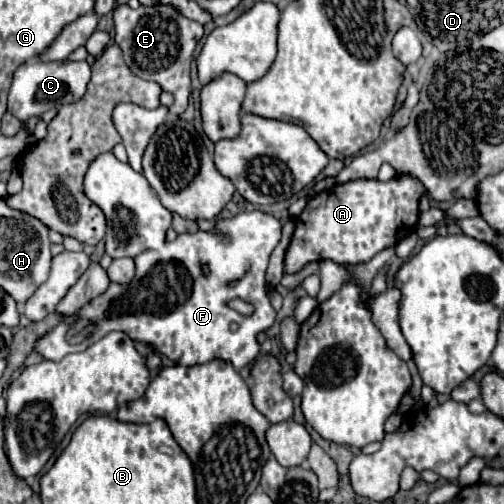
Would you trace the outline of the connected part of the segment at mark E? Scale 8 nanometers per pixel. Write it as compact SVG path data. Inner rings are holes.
M128 4L118 6L114 10L114 24L116 36L114 42L120 46L128 68L144 78L154 80L162 86L164 92L174 96L174 104L170 106L170 114L180 116L190 98L190 62L196 50L198 40L204 36L204 26L182 16L170 4L154 4L154 6L140 6L132 10ZM182 44L182 50L180 50Z

